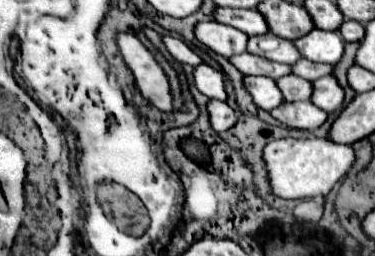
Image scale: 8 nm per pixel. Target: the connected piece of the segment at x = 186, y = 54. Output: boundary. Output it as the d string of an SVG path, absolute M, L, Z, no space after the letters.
M165 35L165 37L161 37L161 39L163 39L167 51L169 51L179 63L189 63L189 65L193 65L193 67L199 65L199 63L203 63L201 57L199 57L183 39L173 37L173 35Z

